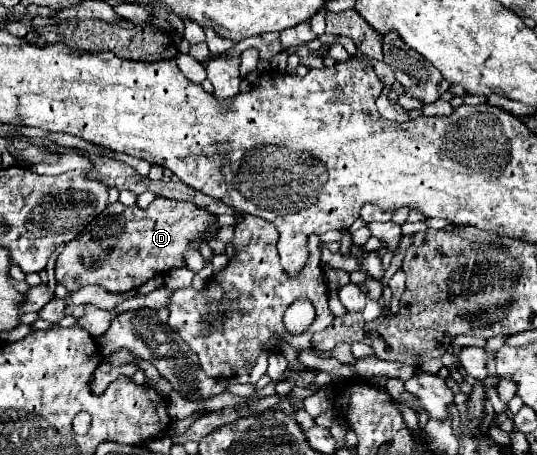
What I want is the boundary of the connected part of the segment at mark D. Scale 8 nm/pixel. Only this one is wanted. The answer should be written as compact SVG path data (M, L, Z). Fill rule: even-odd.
M156 197L146 209L140 209L136 205L132 207L124 207L120 201L114 205L108 205L90 225L86 225L86 229L74 237L58 255L56 261L56 281L66 285L66 289L70 293L86 287L86 285L100 285L110 293L126 293L134 287L144 285L148 279L152 279L154 275L164 275L174 267L184 267L184 251L194 245L200 247L200 241L208 241L208 245L212 247L212 251L216 253L224 253L226 245L216 239L216 231L220 229L220 225L212 225L212 215L206 209L200 209L192 203L184 203L184 201L170 201L164 197Z

